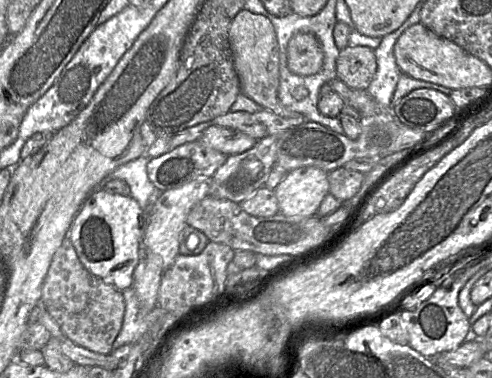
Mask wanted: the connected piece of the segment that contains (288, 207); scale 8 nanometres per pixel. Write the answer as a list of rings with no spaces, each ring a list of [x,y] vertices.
[[[316,167],[289,171],[274,190],[279,212],[288,217],[309,217],[329,194],[328,173]]]

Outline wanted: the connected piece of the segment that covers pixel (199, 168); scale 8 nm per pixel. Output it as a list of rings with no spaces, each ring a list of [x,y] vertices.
[[[195,140],[151,158],[147,174],[159,191],[177,188],[198,178],[211,178],[228,155]]]

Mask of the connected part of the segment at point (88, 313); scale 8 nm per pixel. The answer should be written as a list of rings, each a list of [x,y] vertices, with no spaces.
[[[69,237],[55,252],[42,285],[40,302],[63,334],[76,345],[108,355],[123,324],[125,301],[122,291],[92,275],[80,262]]]

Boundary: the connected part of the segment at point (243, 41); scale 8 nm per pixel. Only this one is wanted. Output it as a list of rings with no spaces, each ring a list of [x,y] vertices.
[[[242,9],[230,24],[229,41],[241,92],[254,100],[261,108],[268,109],[283,118],[303,116],[284,107],[278,99],[279,46],[271,21],[261,14]]]

